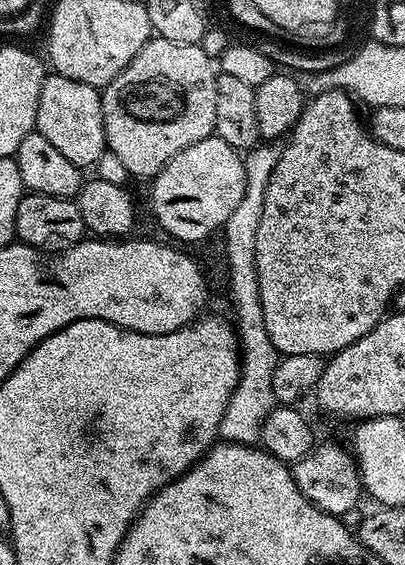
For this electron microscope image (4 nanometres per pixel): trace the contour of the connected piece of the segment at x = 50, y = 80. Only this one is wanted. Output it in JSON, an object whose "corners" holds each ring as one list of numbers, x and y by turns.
{"corners":[[52,73,45,78,42,93,38,97,35,130,46,137,46,141,50,141,50,145,54,145,54,149,66,157,66,161,81,169,95,168,98,157,102,157,108,146,100,96,97,88]]}

